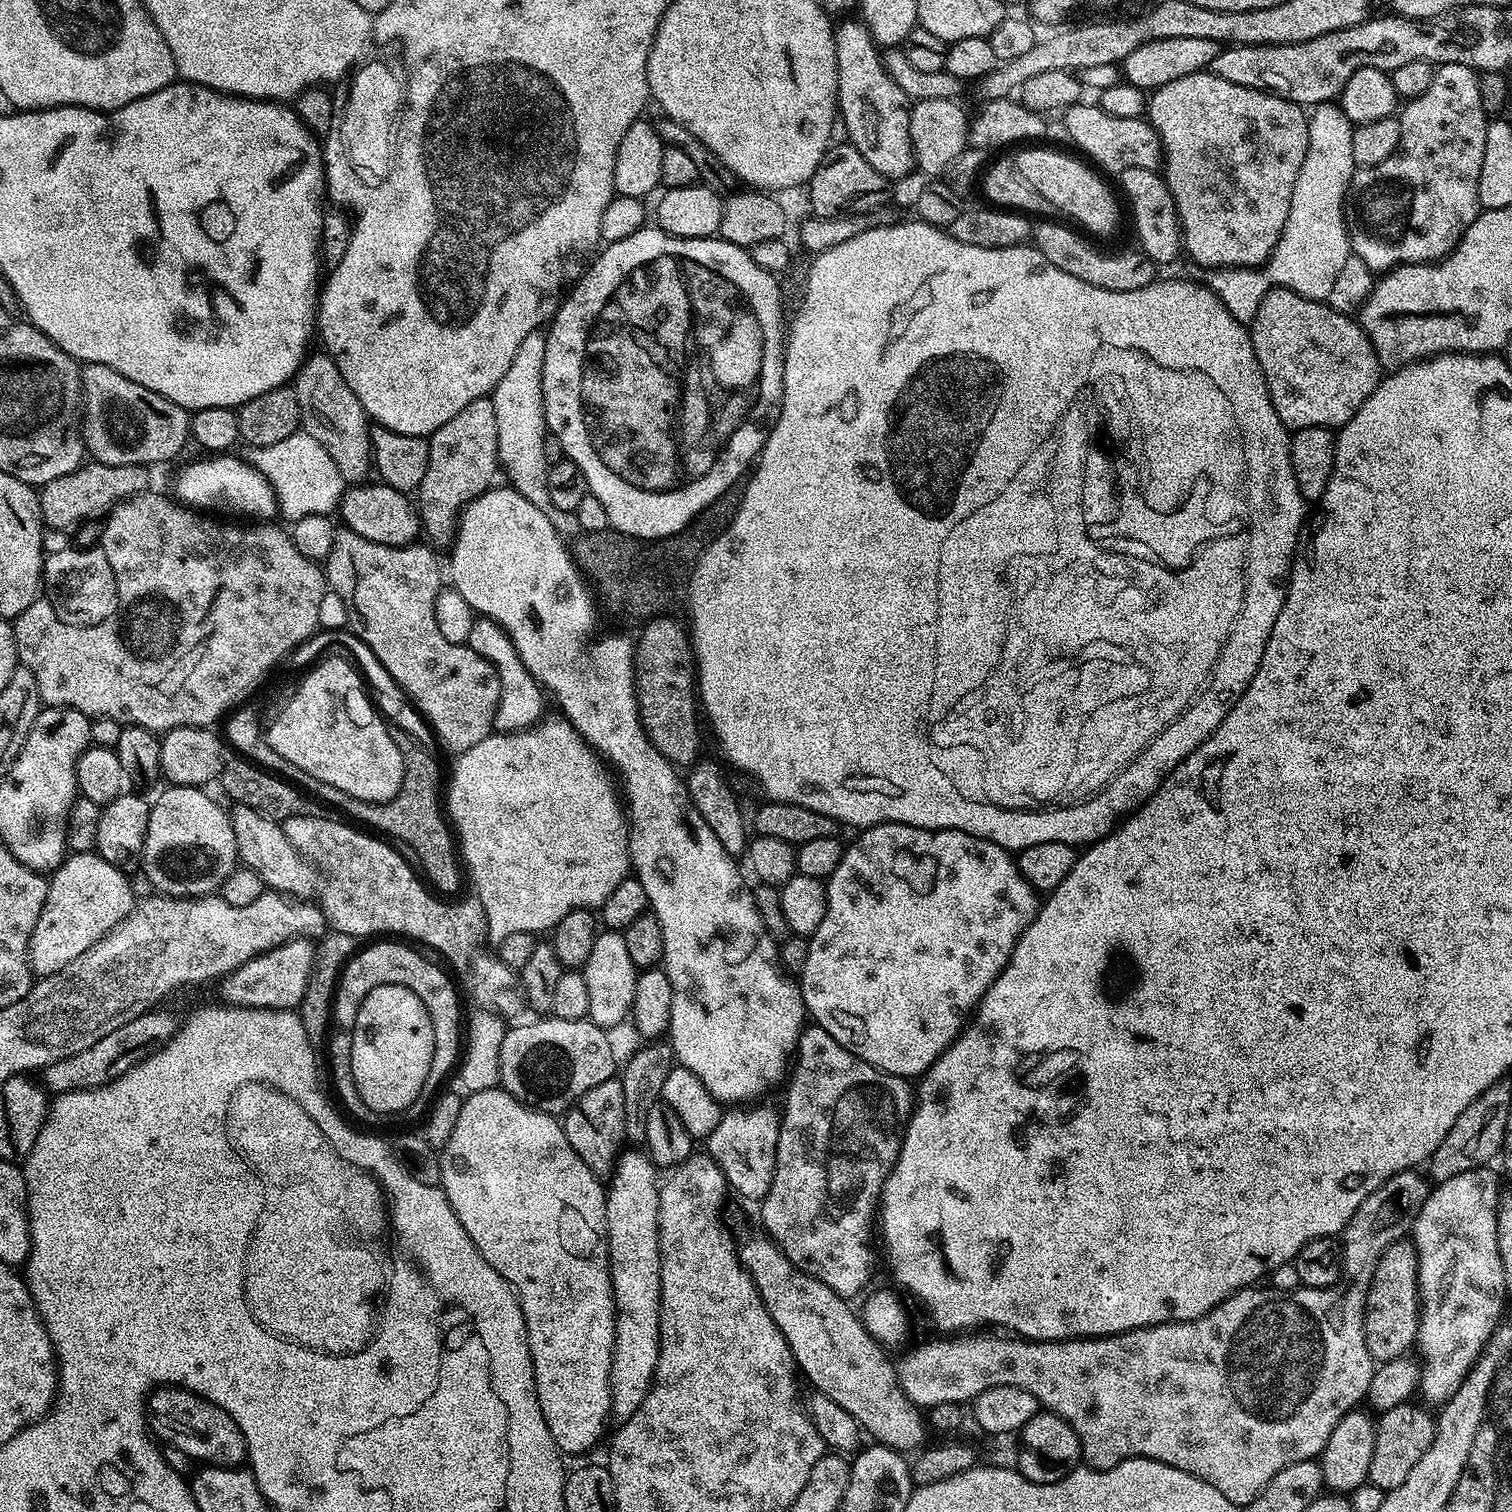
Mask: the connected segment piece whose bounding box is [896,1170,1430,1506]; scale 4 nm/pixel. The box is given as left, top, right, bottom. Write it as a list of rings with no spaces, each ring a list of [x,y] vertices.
[[[1409,1170],[1394,1174],[1374,1194],[1370,1194],[1354,1210],[1350,1222],[1344,1227],[1342,1233],[1342,1259],[1344,1270],[1342,1279],[1338,1284],[1329,1288],[1305,1288],[1299,1286],[1292,1291],[1284,1291],[1271,1286],[1249,1286],[1239,1288],[1232,1296],[1226,1297],[1218,1306],[1214,1306],[1206,1314],[1196,1320],[1177,1320],[1167,1324],[1155,1324],[1149,1328],[1135,1328],[1129,1332],[1119,1332],[1117,1336],[1093,1336],[1091,1338],[1077,1338],[1075,1340],[1026,1340],[1017,1338],[1012,1334],[1004,1336],[991,1336],[991,1331],[976,1330],[971,1334],[956,1334],[953,1340],[932,1340],[921,1348],[905,1354],[896,1364],[896,1377],[900,1379],[902,1390],[906,1398],[915,1402],[917,1408],[929,1410],[942,1402],[952,1402],[963,1405],[965,1402],[975,1400],[982,1390],[994,1386],[1018,1386],[1026,1390],[1026,1394],[1034,1394],[1041,1409],[1060,1416],[1074,1430],[1080,1443],[1080,1454],[1083,1463],[1089,1468],[1097,1470],[1113,1468],[1123,1460],[1133,1460],[1141,1456],[1150,1458],[1154,1462],[1162,1462],[1166,1466],[1174,1466],[1194,1478],[1202,1478],[1202,1482],[1210,1482],[1214,1490],[1222,1493],[1222,1498],[1230,1498],[1238,1506],[1250,1503],[1268,1483],[1278,1470],[1286,1470],[1294,1462],[1303,1460],[1316,1460],[1324,1451],[1330,1434],[1334,1434],[1334,1426],[1338,1426],[1340,1417],[1353,1411],[1356,1404],[1365,1399],[1370,1386],[1370,1378],[1374,1371],[1374,1361],[1370,1350],[1366,1350],[1364,1341],[1364,1303],[1370,1282],[1374,1278],[1374,1270],[1382,1258],[1382,1254],[1396,1240],[1405,1239],[1409,1235],[1412,1222],[1422,1210],[1430,1191],[1427,1179],[1419,1176],[1419,1171]]]

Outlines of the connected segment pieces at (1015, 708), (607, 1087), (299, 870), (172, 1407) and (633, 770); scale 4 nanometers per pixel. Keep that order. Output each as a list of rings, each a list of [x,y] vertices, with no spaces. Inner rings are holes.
[[[916,218],[916,219],[913,219],[913,221],[914,221],[914,222],[913,222],[913,224],[903,224],[903,222],[897,222],[897,223],[894,223],[894,224],[891,224],[891,225],[890,225],[890,226],[886,226],[886,227],[885,227],[885,228],[875,228],[875,229],[874,229],[874,230],[866,230],[866,234],[858,234],[858,238],[850,238],[850,242],[842,242],[842,246],[834,246],[834,247],[833,247],[833,248],[827,248],[827,249],[826,249],[826,250],[825,250],[825,252],[822,252],[822,253],[819,253],[819,255],[817,255],[817,256],[816,256],[816,257],[815,257],[815,259],[813,259],[813,260],[816,260],[816,261],[814,261],[814,262],[813,262],[813,263],[812,263],[812,262],[811,262],[811,264],[810,264],[810,267],[809,267],[809,269],[808,269],[808,289],[807,289],[807,290],[806,290],[806,296],[805,296],[805,300],[804,300],[804,301],[803,301],[803,302],[802,302],[802,304],[801,304],[801,306],[800,306],[800,308],[799,308],[799,311],[798,311],[798,312],[796,312],[796,313],[795,313],[795,316],[794,316],[794,319],[796,319],[796,321],[794,321],[794,322],[793,322],[793,324],[792,324],[792,321],[791,321],[791,324],[790,324],[790,331],[789,331],[789,332],[788,332],[788,333],[787,333],[787,336],[786,336],[786,351],[785,351],[785,354],[784,354],[784,401],[783,401],[783,402],[782,402],[782,406],[781,406],[781,407],[780,407],[780,416],[779,416],[779,418],[778,418],[778,419],[777,419],[777,420],[776,420],[776,424],[775,424],[775,425],[774,425],[774,426],[773,426],[773,427],[772,427],[772,432],[771,432],[771,433],[770,433],[770,435],[768,435],[768,440],[767,440],[767,441],[766,441],[766,443],[765,443],[765,444],[764,444],[764,449],[762,449],[762,451],[760,451],[760,454],[759,454],[759,457],[758,457],[758,463],[757,463],[757,464],[756,464],[756,467],[757,467],[757,468],[758,468],[758,469],[759,469],[759,470],[760,470],[760,476],[759,476],[759,477],[758,477],[758,482],[757,482],[757,483],[756,483],[756,484],[755,484],[755,485],[754,485],[754,486],[753,486],[753,488],[752,488],[752,504],[744,504],[744,520],[736,520],[736,536],[728,536],[728,544],[720,544],[720,552],[712,552],[712,560],[704,560],[704,584],[702,584],[702,586],[700,586],[700,588],[698,588],[698,590],[696,590],[696,640],[698,640],[698,642],[702,642],[702,644],[696,644],[696,646],[695,646],[695,647],[696,647],[696,648],[704,648],[704,662],[696,662],[696,671],[697,671],[697,673],[698,673],[698,700],[699,700],[699,703],[700,703],[700,704],[701,704],[701,705],[702,705],[702,712],[703,712],[703,715],[704,715],[704,712],[705,712],[705,714],[706,714],[706,715],[708,715],[708,720],[709,720],[709,722],[710,722],[710,723],[712,723],[712,732],[713,732],[713,734],[714,734],[714,735],[716,735],[716,736],[717,736],[717,738],[718,738],[718,739],[720,739],[720,748],[721,748],[721,750],[722,750],[722,751],[724,751],[724,756],[725,756],[725,758],[726,758],[726,759],[728,759],[728,760],[729,760],[729,762],[730,762],[730,763],[732,763],[732,764],[733,764],[733,766],[734,766],[734,767],[736,767],[736,768],[741,768],[741,770],[742,770],[742,771],[744,771],[744,772],[749,772],[749,774],[750,774],[750,775],[752,775],[752,776],[753,776],[753,778],[754,778],[754,779],[756,779],[756,780],[757,780],[757,782],[758,782],[758,783],[760,783],[760,784],[761,784],[761,786],[762,786],[762,787],[764,787],[764,792],[765,792],[765,794],[766,794],[766,795],[768,795],[768,796],[765,796],[765,797],[767,797],[767,799],[768,799],[768,800],[769,800],[769,801],[772,801],[772,802],[779,802],[779,803],[781,803],[781,804],[797,804],[797,805],[798,805],[798,806],[806,806],[806,807],[807,807],[807,808],[809,808],[809,809],[810,809],[810,810],[818,810],[818,814],[826,814],[826,818],[830,818],[830,819],[831,819],[831,820],[834,820],[834,821],[836,821],[836,823],[837,823],[837,825],[840,825],[840,826],[844,826],[844,824],[849,824],[849,826],[850,826],[850,827],[852,827],[852,828],[856,828],[856,829],[855,829],[855,830],[863,830],[863,829],[866,829],[866,828],[872,828],[872,827],[873,827],[873,826],[875,826],[875,825],[876,825],[876,824],[905,824],[905,825],[906,825],[906,826],[914,826],[914,827],[915,827],[915,828],[931,828],[931,829],[933,829],[933,830],[939,830],[939,829],[942,829],[942,828],[953,828],[953,830],[955,830],[955,832],[965,832],[965,833],[966,833],[966,834],[970,834],[970,835],[971,835],[971,836],[973,836],[973,837],[974,837],[974,838],[982,838],[982,839],[983,839],[983,840],[989,840],[989,841],[990,841],[990,842],[994,842],[994,843],[995,843],[995,844],[997,844],[997,845],[998,845],[998,846],[1002,846],[1002,847],[1003,847],[1003,848],[1007,848],[1007,849],[1008,849],[1008,851],[1009,851],[1009,852],[1011,852],[1011,853],[1013,853],[1013,854],[1016,854],[1016,853],[1019,853],[1019,851],[1020,851],[1020,849],[1022,849],[1022,848],[1025,848],[1025,847],[1026,847],[1026,846],[1038,846],[1038,842],[1066,842],[1066,843],[1067,843],[1067,844],[1070,844],[1070,845],[1073,845],[1073,846],[1087,846],[1087,845],[1090,845],[1090,844],[1095,844],[1095,843],[1096,843],[1096,841],[1098,841],[1098,840],[1101,840],[1101,838],[1103,838],[1103,836],[1107,836],[1107,835],[1108,835],[1108,833],[1109,833],[1109,832],[1111,832],[1111,831],[1112,831],[1112,829],[1113,829],[1113,828],[1115,828],[1115,827],[1117,827],[1117,825],[1119,825],[1119,824],[1120,824],[1120,823],[1121,823],[1121,820],[1122,820],[1122,818],[1124,818],[1124,817],[1127,817],[1127,816],[1128,816],[1128,815],[1129,815],[1129,814],[1131,814],[1131,813],[1133,813],[1133,812],[1135,812],[1135,811],[1136,811],[1136,809],[1137,809],[1137,808],[1139,808],[1139,807],[1140,807],[1140,805],[1141,805],[1141,804],[1143,804],[1143,803],[1144,803],[1144,801],[1145,801],[1145,800],[1149,800],[1149,799],[1150,799],[1150,797],[1151,797],[1151,796],[1153,796],[1153,795],[1154,795],[1154,794],[1155,794],[1155,793],[1156,793],[1156,791],[1157,791],[1157,790],[1158,790],[1158,786],[1159,786],[1159,785],[1160,785],[1160,783],[1161,783],[1161,782],[1162,782],[1162,781],[1164,781],[1164,780],[1165,780],[1165,778],[1166,778],[1166,777],[1167,777],[1167,776],[1169,776],[1169,774],[1170,774],[1170,773],[1171,773],[1171,772],[1173,772],[1173,770],[1174,770],[1174,769],[1175,769],[1175,768],[1177,768],[1177,766],[1178,766],[1178,765],[1179,765],[1179,764],[1180,764],[1180,763],[1181,763],[1181,762],[1182,762],[1182,761],[1183,761],[1183,760],[1184,760],[1184,759],[1185,759],[1185,758],[1186,758],[1186,757],[1187,757],[1187,756],[1188,756],[1188,755],[1189,755],[1189,754],[1190,754],[1190,753],[1192,753],[1192,752],[1193,752],[1193,750],[1195,750],[1195,748],[1197,748],[1197,747],[1198,747],[1198,746],[1202,746],[1202,742],[1206,742],[1206,738],[1210,738],[1210,734],[1214,734],[1214,730],[1218,730],[1218,726],[1219,726],[1219,725],[1220,725],[1220,723],[1221,723],[1221,722],[1222,722],[1222,718],[1226,718],[1226,714],[1230,714],[1230,710],[1231,710],[1231,709],[1232,709],[1232,707],[1230,707],[1230,706],[1226,706],[1226,704],[1222,704],[1222,702],[1218,702],[1218,700],[1214,700],[1214,698],[1212,698],[1212,692],[1194,692],[1194,688],[1196,688],[1196,684],[1198,684],[1198,682],[1192,682],[1192,684],[1194,684],[1194,686],[1190,686],[1190,682],[1188,682],[1188,666],[1186,666],[1186,662],[1188,662],[1188,660],[1190,660],[1190,652],[1192,652],[1192,650],[1202,650],[1202,648],[1204,648],[1204,646],[1202,646],[1202,644],[1206,644],[1206,648],[1208,648],[1208,644],[1212,644],[1212,642],[1214,642],[1214,644],[1218,644],[1218,646],[1228,646],[1228,642],[1220,642],[1220,640],[1232,640],[1232,672],[1228,672],[1228,676],[1210,676],[1210,678],[1232,678],[1232,700],[1233,700],[1233,702],[1238,702],[1238,698],[1242,698],[1242,694],[1243,694],[1243,693],[1244,693],[1244,691],[1245,691],[1245,690],[1247,690],[1247,688],[1248,688],[1248,684],[1249,684],[1249,682],[1251,682],[1251,680],[1252,680],[1252,679],[1253,679],[1253,678],[1254,678],[1254,674],[1255,674],[1255,673],[1256,673],[1256,671],[1257,671],[1257,670],[1258,670],[1258,666],[1259,666],[1259,665],[1260,665],[1260,663],[1261,663],[1261,662],[1262,662],[1262,654],[1263,654],[1263,653],[1264,653],[1264,651],[1265,651],[1265,650],[1266,650],[1266,642],[1267,642],[1267,641],[1268,641],[1268,639],[1269,639],[1269,638],[1270,638],[1270,630],[1274,630],[1274,622],[1278,622],[1278,614],[1279,614],[1279,613],[1280,613],[1280,611],[1281,611],[1281,610],[1282,610],[1282,606],[1283,606],[1283,605],[1284,605],[1284,594],[1285,594],[1285,591],[1286,591],[1286,581],[1287,581],[1287,579],[1288,579],[1288,574],[1289,574],[1289,572],[1291,572],[1291,571],[1292,571],[1292,557],[1293,557],[1293,556],[1295,556],[1295,555],[1296,555],[1296,545],[1297,545],[1297,544],[1299,544],[1299,542],[1300,542],[1300,537],[1301,537],[1301,535],[1302,535],[1302,529],[1303,529],[1303,528],[1304,528],[1304,527],[1305,527],[1305,524],[1306,524],[1306,512],[1305,512],[1305,516],[1304,516],[1304,508],[1306,508],[1306,501],[1304,501],[1304,499],[1303,499],[1303,498],[1302,498],[1302,494],[1301,494],[1301,493],[1300,493],[1300,491],[1299,491],[1299,490],[1298,490],[1298,482],[1294,482],[1294,470],[1293,470],[1293,469],[1292,469],[1292,467],[1291,467],[1291,466],[1290,466],[1290,446],[1289,446],[1289,445],[1288,445],[1288,441],[1289,441],[1289,439],[1290,439],[1290,429],[1288,429],[1288,428],[1287,428],[1287,427],[1286,427],[1286,426],[1285,426],[1285,425],[1284,425],[1284,423],[1283,423],[1283,422],[1282,422],[1282,418],[1278,418],[1278,414],[1277,414],[1277,413],[1276,413],[1276,411],[1275,411],[1275,410],[1274,410],[1274,402],[1273,402],[1273,401],[1272,401],[1272,399],[1271,399],[1271,398],[1270,398],[1270,394],[1269,394],[1269,393],[1268,393],[1268,387],[1267,387],[1267,386],[1266,386],[1266,382],[1265,382],[1265,381],[1264,381],[1264,375],[1263,375],[1263,374],[1262,374],[1262,366],[1258,366],[1258,358],[1257,358],[1257,357],[1256,357],[1256,355],[1255,355],[1255,354],[1254,354],[1254,346],[1253,346],[1253,345],[1252,345],[1252,334],[1251,334],[1251,331],[1249,331],[1249,329],[1248,329],[1248,328],[1247,328],[1247,327],[1245,327],[1245,325],[1243,325],[1243,324],[1240,324],[1240,323],[1239,323],[1239,322],[1238,322],[1238,318],[1234,318],[1234,317],[1233,317],[1233,316],[1232,316],[1232,315],[1231,315],[1231,314],[1230,314],[1230,310],[1226,310],[1226,306],[1225,306],[1225,305],[1224,305],[1224,304],[1223,304],[1223,302],[1221,302],[1221,300],[1220,300],[1220,299],[1218,299],[1218,298],[1217,298],[1217,296],[1216,296],[1216,294],[1215,294],[1215,292],[1213,292],[1213,291],[1212,291],[1212,289],[1211,289],[1211,288],[1209,288],[1209,287],[1208,287],[1208,285],[1207,285],[1207,283],[1204,283],[1204,282],[1200,282],[1200,284],[1195,284],[1195,282],[1194,282],[1194,281],[1192,281],[1192,280],[1163,280],[1163,278],[1157,278],[1157,279],[1155,279],[1155,280],[1153,280],[1153,281],[1152,281],[1152,283],[1150,283],[1150,284],[1147,284],[1147,285],[1146,285],[1146,286],[1142,286],[1142,290],[1130,290],[1130,291],[1129,291],[1129,292],[1115,292],[1115,291],[1114,291],[1114,290],[1102,290],[1102,289],[1101,289],[1101,288],[1099,288],[1099,287],[1098,287],[1098,286],[1090,286],[1090,282],[1082,282],[1082,278],[1074,278],[1074,274],[1066,274],[1066,270],[1058,270],[1058,266],[1054,266],[1054,262],[1050,262],[1050,261],[1049,261],[1049,260],[1048,260],[1048,259],[1046,259],[1046,258],[1045,258],[1045,256],[1044,256],[1044,255],[1042,255],[1042,253],[1040,253],[1040,252],[1039,252],[1039,250],[1037,250],[1037,249],[1036,249],[1036,248],[1035,248],[1035,247],[1034,247],[1034,246],[1017,246],[1017,247],[1015,247],[1015,248],[983,248],[983,247],[982,247],[982,246],[966,246],[966,242],[958,242],[958,238],[954,238],[954,237],[953,237],[953,236],[949,236],[949,235],[948,235],[948,233],[947,233],[947,231],[945,231],[945,229],[943,229],[943,228],[935,228],[935,227],[934,227],[934,226],[930,226],[930,225],[929,225],[929,224],[926,224],[926,223],[924,223],[924,221],[923,221],[923,220],[921,220],[921,219],[919,219],[919,218]],[[1072,398],[1076,398],[1076,402],[1072,402],[1072,404],[1074,404],[1074,408],[1080,408],[1080,404],[1084,404],[1084,408],[1088,408],[1088,424],[1080,424],[1080,428],[1076,428],[1076,432],[1088,432],[1088,436],[1074,436],[1074,437],[1069,437],[1069,436],[1064,436],[1064,430],[1062,430],[1062,438],[1060,438],[1060,440],[1058,440],[1058,442],[1054,442],[1054,444],[1050,444],[1050,446],[1046,446],[1046,452],[1048,452],[1048,458],[1052,458],[1052,478],[1054,478],[1054,480],[1052,480],[1052,484],[1050,484],[1050,486],[1052,486],[1052,488],[1048,488],[1048,490],[1046,490],[1046,494],[1044,494],[1044,492],[1040,492],[1040,490],[1038,490],[1038,492],[1034,492],[1034,490],[1030,490],[1030,488],[1028,488],[1028,484],[1022,484],[1022,488],[1024,488],[1024,492],[1022,492],[1022,490],[1020,490],[1020,482],[1018,482],[1018,490],[1008,490],[1008,492],[1006,492],[1006,494],[1004,494],[1004,496],[1002,496],[1002,498],[1000,498],[1000,500],[996,500],[996,502],[994,502],[994,504],[990,504],[990,506],[988,506],[988,508],[984,508],[984,510],[982,510],[982,512],[978,512],[978,514],[976,514],[976,516],[972,516],[972,518],[970,518],[970,520],[966,520],[966,522],[964,522],[964,518],[962,518],[962,515],[963,515],[963,514],[966,514],[966,513],[968,513],[968,512],[972,512],[972,511],[973,511],[973,510],[974,510],[974,509],[975,509],[975,508],[977,508],[977,507],[978,507],[978,506],[979,506],[979,504],[984,504],[984,503],[985,503],[985,502],[986,502],[986,498],[990,498],[990,497],[991,497],[991,496],[993,496],[993,494],[994,494],[994,490],[995,490],[995,488],[1000,488],[1000,487],[1002,487],[1002,482],[1003,482],[1003,481],[1004,481],[1004,480],[1008,480],[1008,476],[1009,476],[1009,475],[1010,475],[1010,473],[1011,473],[1011,472],[1016,472],[1016,467],[1017,467],[1017,466],[1018,466],[1018,458],[1022,458],[1022,457],[1024,457],[1024,455],[1025,455],[1025,454],[1026,454],[1026,450],[1030,450],[1030,449],[1032,449],[1032,447],[1033,447],[1033,446],[1034,446],[1034,441],[1035,441],[1035,440],[1040,440],[1040,436],[1044,436],[1044,432],[1048,432],[1048,428],[1052,428],[1052,420],[1056,420],[1056,416],[1060,416],[1060,412],[1064,412],[1064,404],[1068,404],[1068,400],[1072,400]],[[1096,440],[1104,440],[1104,442],[1102,442],[1102,448],[1104,448],[1104,452],[1106,452],[1106,448],[1110,448],[1110,466],[1106,466],[1106,464],[1104,464],[1104,466],[1102,466],[1102,462],[1100,462],[1100,460],[1108,460],[1108,458],[1106,458],[1106,454],[1102,454],[1102,458],[1098,458],[1098,450],[1096,450]],[[1066,444],[1080,444],[1080,449],[1082,449],[1082,448],[1084,448],[1084,454],[1083,454],[1083,455],[1067,455],[1067,454],[1065,454],[1065,445],[1066,445]],[[1132,484],[1134,484],[1134,486],[1136,486],[1136,488],[1134,488],[1134,490],[1138,490],[1138,486],[1142,486],[1142,498],[1138,498],[1138,496],[1136,496],[1136,492],[1134,492],[1134,494],[1132,494],[1132,492],[1130,492],[1130,488],[1128,488],[1128,490],[1124,490],[1124,488],[1126,488],[1126,486],[1132,486]],[[1152,486],[1158,486],[1158,490],[1156,490],[1156,492],[1154,492],[1154,494],[1152,494],[1152,492],[1150,492],[1150,488],[1152,488]],[[1214,490],[1218,490],[1218,492],[1220,492],[1220,494],[1222,494],[1222,498],[1220,498],[1220,496],[1218,496],[1218,512],[1220,512],[1220,514],[1218,514],[1218,516],[1220,516],[1220,518],[1218,518],[1218,520],[1220,520],[1220,524],[1218,524],[1218,522],[1210,522],[1210,520],[1208,520],[1208,516],[1206,516],[1206,506],[1208,506],[1208,502],[1206,502],[1206,500],[1208,500],[1208,494],[1212,494],[1212,492],[1214,492]],[[1180,496],[1182,496],[1182,514],[1180,514],[1180,512],[1174,512],[1174,510],[1178,510],[1178,508],[1180,508],[1180,506],[1176,506],[1176,502],[1178,502],[1178,498],[1180,498]],[[1102,518],[1120,518],[1120,522],[1118,522],[1118,524],[1116,524],[1116,526],[1114,526],[1114,528],[1108,528],[1108,530],[1116,530],[1116,534],[1118,534],[1118,536],[1122,536],[1122,538],[1124,538],[1124,540],[1130,540],[1130,538],[1132,538],[1132,540],[1134,540],[1134,530],[1136,530],[1136,538],[1140,538],[1140,540],[1146,540],[1146,542],[1150,542],[1150,544],[1158,544],[1158,542],[1160,542],[1160,554],[1162,554],[1162,556],[1164,556],[1164,558],[1166,558],[1166,560],[1170,560],[1170,562],[1174,562],[1174,564],[1170,564],[1170,562],[1166,562],[1166,560],[1164,560],[1164,558],[1162,558],[1162,556],[1160,556],[1160,554],[1156,554],[1156,552],[1154,552],[1154,550],[1150,550],[1150,548],[1146,548],[1146,554],[1144,554],[1144,556],[1142,556],[1142,564],[1140,564],[1140,562],[1136,562],[1136,561],[1132,561],[1132,560],[1128,560],[1128,558],[1120,558],[1120,556],[1116,556],[1116,554],[1102,554],[1102,526],[1104,526],[1104,524],[1106,524],[1106,522],[1104,522],[1104,520],[1102,520]],[[1144,520],[1146,520],[1146,522],[1152,522],[1152,524],[1160,524],[1160,538],[1158,538],[1158,540],[1154,540],[1154,538],[1152,538],[1152,540],[1148,540],[1148,538],[1146,538],[1146,536],[1144,536],[1144,532],[1140,532],[1140,522],[1144,522]],[[1192,542],[1196,542],[1196,544],[1198,544],[1198,546],[1202,546],[1202,548],[1198,548],[1198,550],[1192,550]],[[1208,548],[1212,548],[1212,556],[1216,556],[1216,576],[1214,576],[1214,572],[1212,572],[1212,574],[1210,574],[1210,578],[1206,578],[1206,574],[1204,574],[1204,566],[1200,566],[1200,576],[1202,576],[1202,578],[1200,578],[1200,580],[1192,580],[1192,578],[1194,578],[1194,576],[1190,576],[1190,574],[1184,574],[1184,572],[1192,572],[1192,568],[1196,568],[1196,564],[1200,564],[1200,556],[1204,556],[1204,552],[1208,552]],[[1178,576],[1180,576],[1180,578],[1182,578],[1182,580],[1184,580],[1184,588],[1182,588],[1182,586],[1176,586],[1176,578],[1178,578]],[[932,732],[936,732],[936,764],[940,764],[940,768],[944,768],[944,772],[948,772],[948,776],[952,776],[952,780],[956,780],[956,784],[960,784],[960,788],[956,788],[956,784],[952,784],[952,785],[951,785],[951,786],[950,786],[950,785],[949,785],[949,784],[948,784],[948,780],[944,780],[944,775],[942,775],[942,773],[941,773],[941,772],[940,772],[940,768],[936,768],[936,764],[932,764]],[[988,800],[1000,800],[1000,804],[1012,804],[1012,808],[1000,808],[1000,804],[988,804]]]
[[[613,1078],[602,1082],[602,1086],[594,1086],[594,1090],[586,1090],[586,1094],[563,1113],[562,1123],[570,1146],[574,1146],[574,1154],[578,1154],[596,1176],[607,1177],[615,1169],[626,1144],[626,1101],[620,1079]]]
[[[235,805],[230,812],[234,828],[234,842],[239,863],[254,870],[258,878],[273,892],[292,898],[308,898],[316,886],[312,882],[314,870],[303,857],[296,853],[286,838],[283,827],[277,821],[250,810],[250,806]]]
[[[161,1386],[155,1389],[146,1400],[146,1423],[157,1441],[178,1447],[195,1462],[218,1468],[234,1468],[247,1461],[248,1444],[238,1422],[234,1422],[226,1410],[214,1402],[203,1400],[187,1388]]]
[[[493,486],[489,488],[464,509],[456,530],[454,547],[451,549],[451,551],[453,550],[451,587],[455,588],[458,594],[462,594],[462,598],[466,598],[466,602],[470,602],[473,613],[503,626],[506,634],[514,642],[526,670],[530,670],[530,674],[536,677],[537,681],[549,693],[552,691],[556,695],[556,700],[560,703],[561,710],[564,711],[561,712],[563,717],[575,725],[576,732],[588,744],[592,745],[593,749],[596,749],[603,757],[609,756],[616,763],[617,770],[624,772],[622,792],[626,797],[626,812],[630,817],[628,858],[635,879],[640,880],[642,890],[646,890],[651,915],[656,916],[662,926],[662,942],[664,943],[662,967],[670,978],[670,986],[672,987],[672,1013],[668,1023],[668,1032],[670,1037],[672,1036],[670,1047],[675,1063],[679,1067],[690,1070],[690,1074],[695,1074],[702,1081],[702,1086],[706,1086],[706,1090],[710,1090],[710,1094],[714,1094],[714,1098],[720,1101],[721,1105],[744,1106],[749,1102],[759,1101],[756,1100],[759,1096],[766,1095],[783,1076],[785,1079],[789,1075],[790,1061],[796,1051],[796,1044],[799,1043],[800,1034],[806,1027],[806,1009],[797,981],[785,972],[781,965],[777,941],[773,940],[766,930],[766,926],[762,922],[762,914],[758,914],[756,897],[753,889],[744,885],[744,876],[740,873],[739,866],[736,865],[739,863],[725,850],[722,842],[718,842],[718,838],[714,838],[714,830],[710,830],[710,826],[706,826],[705,820],[702,819],[702,814],[698,814],[698,810],[688,793],[685,777],[681,773],[680,776],[676,773],[679,771],[650,742],[650,738],[645,734],[644,728],[640,724],[640,711],[636,705],[634,644],[624,644],[624,640],[590,642],[592,615],[588,609],[588,600],[584,600],[581,573],[578,571],[569,549],[567,547],[564,549],[565,541],[554,530],[554,526],[550,526],[550,522],[546,522],[546,514],[542,514],[542,510],[538,510],[536,506],[530,506],[530,502],[526,502],[526,498],[522,498],[522,494],[518,494],[511,486],[503,487]]]

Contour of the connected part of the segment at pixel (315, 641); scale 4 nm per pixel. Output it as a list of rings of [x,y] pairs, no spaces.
[[[323,629],[313,633],[311,639],[304,640],[296,649],[293,649],[290,654],[290,661],[300,668],[299,670],[309,667],[314,661],[317,661],[324,653],[324,650],[329,646],[334,646],[340,642],[351,654],[351,659],[355,662],[357,669],[359,670],[361,677],[365,680],[365,683],[369,686],[372,693],[373,701],[377,706],[377,711],[380,712],[385,719],[390,721],[393,729],[400,729],[401,733],[404,733],[407,737],[412,737],[419,741],[419,744],[427,744],[428,747],[433,749],[436,744],[435,733],[427,724],[425,718],[418,716],[418,713],[413,706],[412,702],[408,699],[405,692],[401,689],[394,678],[390,677],[389,671],[382,666],[382,662],[378,662],[378,658],[375,658],[374,652],[370,650],[368,646],[357,636],[353,635],[351,631],[339,630],[339,629]]]

